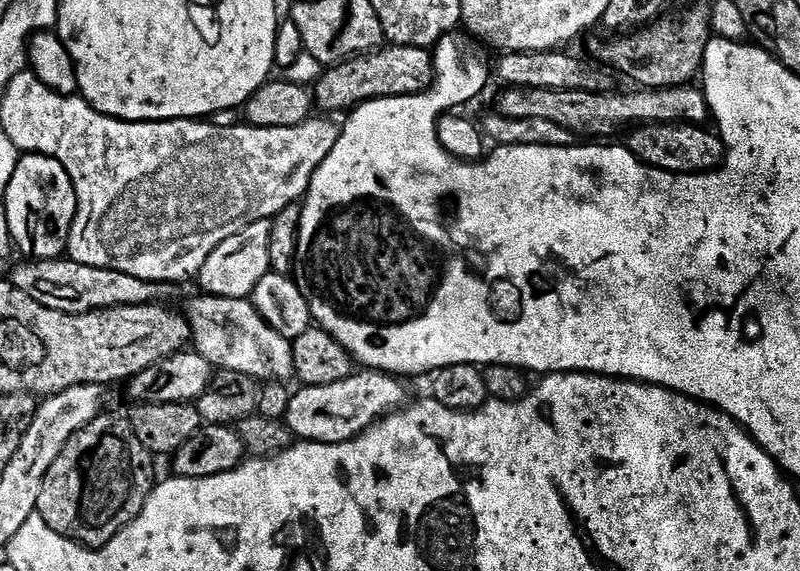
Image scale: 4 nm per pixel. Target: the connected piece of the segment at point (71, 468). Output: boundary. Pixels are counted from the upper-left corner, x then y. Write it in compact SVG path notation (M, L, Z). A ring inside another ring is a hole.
M101 414L84 428L77 430L66 442L65 448L46 474L42 494L38 497L36 512L65 541L75 542L93 550L109 544L111 540L142 510L146 498L154 487L152 480L153 453L138 442L131 427L116 416Z

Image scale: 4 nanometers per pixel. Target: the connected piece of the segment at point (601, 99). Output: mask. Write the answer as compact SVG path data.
M696 86L683 88L646 88L632 90L636 92L571 92L570 90L546 90L545 88L509 88L503 89L500 96L499 115L510 118L546 118L554 122L554 126L570 130L578 138L612 138L619 128L627 129L629 126L643 126L645 124L685 124L703 125L710 116L708 100L703 91Z

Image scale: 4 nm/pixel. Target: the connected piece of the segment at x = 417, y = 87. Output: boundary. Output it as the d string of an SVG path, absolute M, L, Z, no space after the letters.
M388 44L381 46L374 52L366 52L362 56L354 56L343 64L333 64L325 67L314 84L314 104L317 109L325 108L328 112L344 112L365 104L367 100L381 100L391 96L419 96L432 84L435 66L432 65L433 53L427 48L402 46L401 44Z

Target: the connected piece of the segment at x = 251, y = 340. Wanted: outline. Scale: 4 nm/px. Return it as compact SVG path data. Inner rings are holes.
M196 294L190 300L186 309L192 331L190 344L195 352L212 363L213 369L241 372L257 382L288 382L295 377L292 341L261 318L251 299Z

